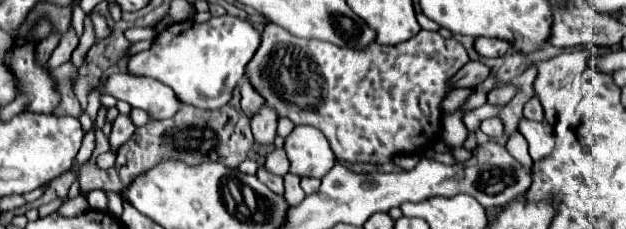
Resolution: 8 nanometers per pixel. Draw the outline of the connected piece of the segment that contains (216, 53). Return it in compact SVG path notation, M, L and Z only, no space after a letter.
M211 17L207 23L181 21L163 31L151 49L133 55L129 59L129 73L163 81L183 103L201 109L219 109L231 99L231 93L243 79L245 65L255 55L259 43L261 33L239 17Z

